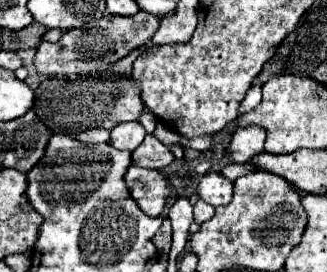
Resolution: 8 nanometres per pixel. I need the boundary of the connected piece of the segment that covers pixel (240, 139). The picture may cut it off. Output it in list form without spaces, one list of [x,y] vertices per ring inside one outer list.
[[[258,125],[238,127],[232,135],[226,161],[230,163],[248,163],[252,155],[264,153],[264,141],[266,141],[266,129]]]

